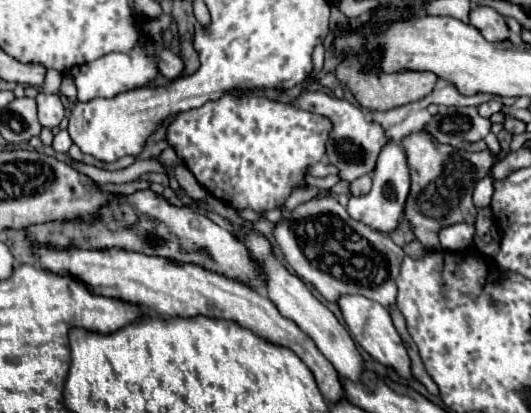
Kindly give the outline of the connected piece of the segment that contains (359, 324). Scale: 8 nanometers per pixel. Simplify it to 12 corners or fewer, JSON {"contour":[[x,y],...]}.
{"contour":[[364,296],[338,298],[352,338],[372,358],[412,376],[388,310]]}

